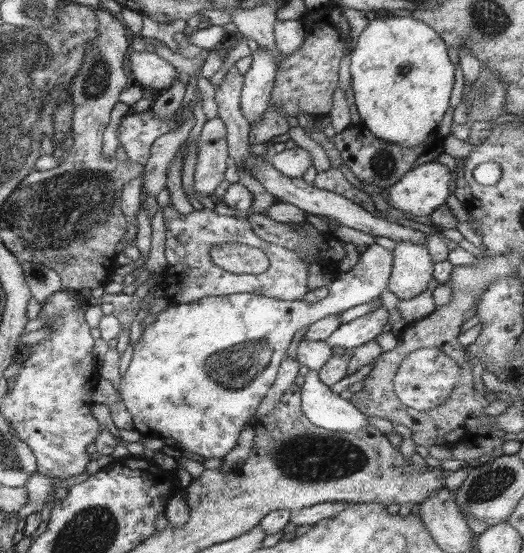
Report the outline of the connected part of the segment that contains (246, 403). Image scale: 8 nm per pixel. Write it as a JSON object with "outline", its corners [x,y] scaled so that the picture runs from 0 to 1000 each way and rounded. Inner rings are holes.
{"outline":[[[708,443],[700,447],[689,461],[685,461],[685,472],[681,479],[670,483],[670,490],[662,494],[643,494],[632,512],[624,515],[624,537],[597,548],[597,552],[586,552],[578,544],[529,544],[529,541],[517,541],[517,537],[498,537],[498,533],[426,533],[426,537],[403,537],[403,541],[380,541],[372,548],[349,548],[349,552],[338,552],[330,548],[330,555],[323,555],[319,562],[303,566],[300,577],[277,591],[273,606],[265,609],[265,617],[258,620],[254,627],[254,642],[250,642],[250,656],[239,671],[239,678],[231,678],[231,689],[227,689],[227,711],[231,711],[231,725],[239,729],[246,750],[254,754],[254,779],[265,783],[265,790],[277,790],[277,794],[303,794],[311,805],[315,805],[315,816],[323,819],[345,819],[345,816],[361,816],[361,819],[372,819],[372,823],[384,823],[387,830],[426,830],[429,819],[437,819],[441,808],[448,808],[452,794],[456,794],[456,779],[464,776],[464,769],[475,761],[475,754],[487,747],[490,732],[498,729],[502,714],[510,711],[513,696],[521,693],[525,685],[525,675],[529,675],[529,664],[532,664],[532,653],[536,646],[544,642],[552,620],[555,620],[555,609],[563,599],[578,595],[578,591],[590,591],[594,584],[605,584],[609,577],[616,577],[620,570],[635,570],[643,562],[662,562],[670,555],[681,555],[681,552],[700,552],[704,544],[716,544],[723,541],[727,526],[739,523],[739,505],[746,497],[746,483],[750,483],[750,458],[731,450],[727,443]]]}

